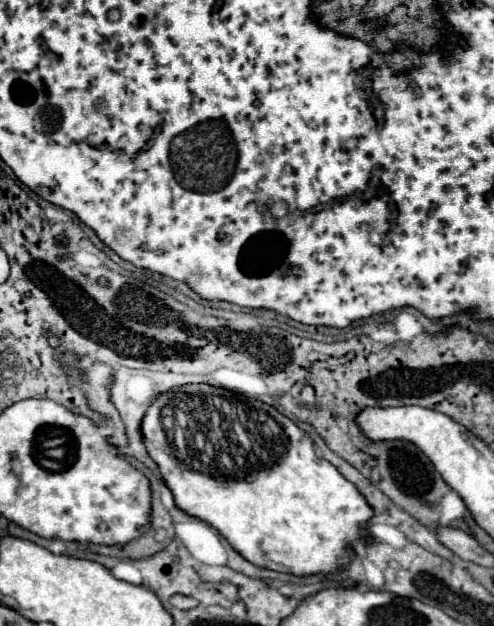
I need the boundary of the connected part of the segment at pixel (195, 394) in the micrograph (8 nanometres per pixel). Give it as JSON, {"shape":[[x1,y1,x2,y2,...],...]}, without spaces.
{"shape":[[182,385,178,389,170,389,166,393,160,393,148,407,144,419,142,419,142,435,144,435,144,445,148,455,156,461,160,475,168,489,174,495,174,503,180,511,186,515,192,515,196,519,202,519,210,523,218,533,232,545,236,553,240,553,246,561,258,565,258,567,268,567,274,571,284,571,284,573,294,573,294,575,310,575,310,573,330,573,346,563,350,563,350,553,348,547,362,539,362,525,372,517,372,509,366,503,366,499,360,495,360,491,340,475,340,471,328,463,326,459,318,457,314,451,314,443,308,433,304,433,300,427,296,427,288,417,278,413,274,407,256,401,256,399,246,399,240,397,238,393,212,387,212,385]]}

